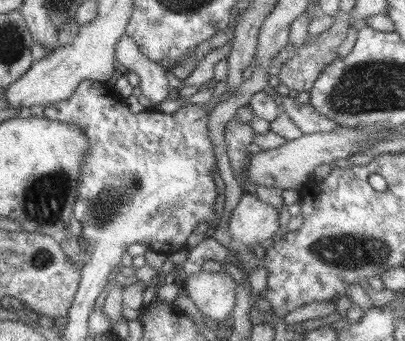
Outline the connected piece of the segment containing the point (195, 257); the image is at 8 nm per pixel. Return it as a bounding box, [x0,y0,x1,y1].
[180,236,226,277]

